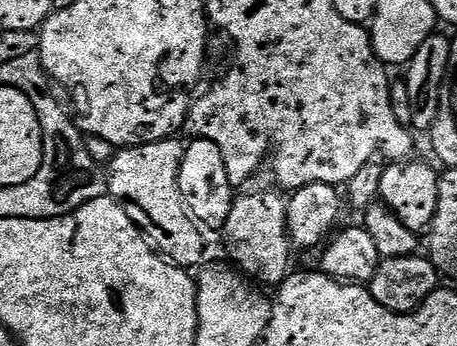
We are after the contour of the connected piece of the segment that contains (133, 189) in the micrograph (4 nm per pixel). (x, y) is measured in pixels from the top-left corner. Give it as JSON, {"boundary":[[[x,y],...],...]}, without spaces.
{"boundary":[[[178,137],[145,143],[139,147],[121,148],[112,160],[112,195],[118,201],[126,199],[131,207],[131,222],[137,224],[139,230],[165,258],[178,267],[194,269],[203,262],[202,254],[206,247],[202,244],[203,232],[199,224],[182,204],[178,178],[185,155],[183,140],[178,140]]]}

